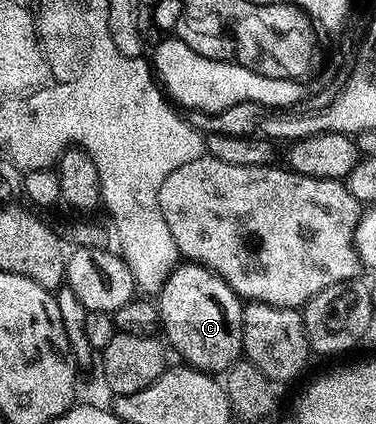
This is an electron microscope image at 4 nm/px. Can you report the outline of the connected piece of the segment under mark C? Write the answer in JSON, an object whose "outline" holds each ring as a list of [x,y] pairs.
{"outline":[[[178,263],[161,287],[159,311],[160,327],[163,336],[165,332],[168,347],[172,351],[174,348],[188,367],[210,374],[224,374],[242,355],[243,301],[209,268],[201,264]]]}

